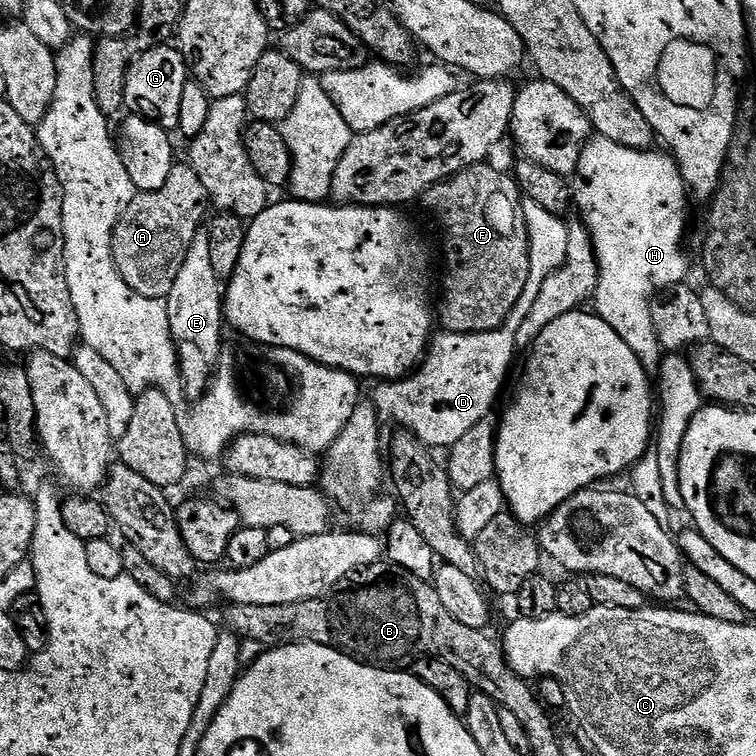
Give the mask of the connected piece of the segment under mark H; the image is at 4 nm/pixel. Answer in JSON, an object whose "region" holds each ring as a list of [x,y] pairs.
{"region":[[[596,136],[580,151],[578,166],[570,180],[575,207],[580,207],[579,219],[592,236],[600,277],[594,297],[595,315],[600,316],[630,346],[634,358],[650,374],[659,373],[662,349],[658,334],[654,334],[652,302],[658,292],[679,284],[688,272],[688,256],[684,253],[684,231],[688,228],[690,193],[684,184],[680,168],[667,151],[645,150],[618,146],[605,136]]]}

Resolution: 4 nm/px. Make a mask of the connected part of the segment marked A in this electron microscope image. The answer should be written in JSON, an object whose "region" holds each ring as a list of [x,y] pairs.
{"region":[[[184,162],[172,167],[162,190],[136,193],[130,206],[120,215],[112,235],[116,269],[130,290],[155,300],[167,298],[174,286],[174,278],[178,278],[178,270],[182,270],[186,250],[190,250],[196,233],[205,223],[204,204],[206,208],[207,200],[198,174],[194,174],[192,167]]]}

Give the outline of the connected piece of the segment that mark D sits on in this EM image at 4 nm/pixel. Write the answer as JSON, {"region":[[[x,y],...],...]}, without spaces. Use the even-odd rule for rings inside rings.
{"region":[[[524,200],[523,218],[527,226],[530,272],[526,290],[509,314],[508,321],[489,332],[458,334],[441,331],[431,337],[426,355],[418,367],[403,380],[386,380],[375,385],[374,403],[381,421],[414,433],[433,450],[450,450],[458,438],[463,438],[482,418],[492,416],[496,400],[504,388],[504,379],[512,368],[512,352],[517,351],[516,331],[538,298],[542,282],[565,264],[569,250],[567,223],[557,213],[542,209],[533,200]]]}

